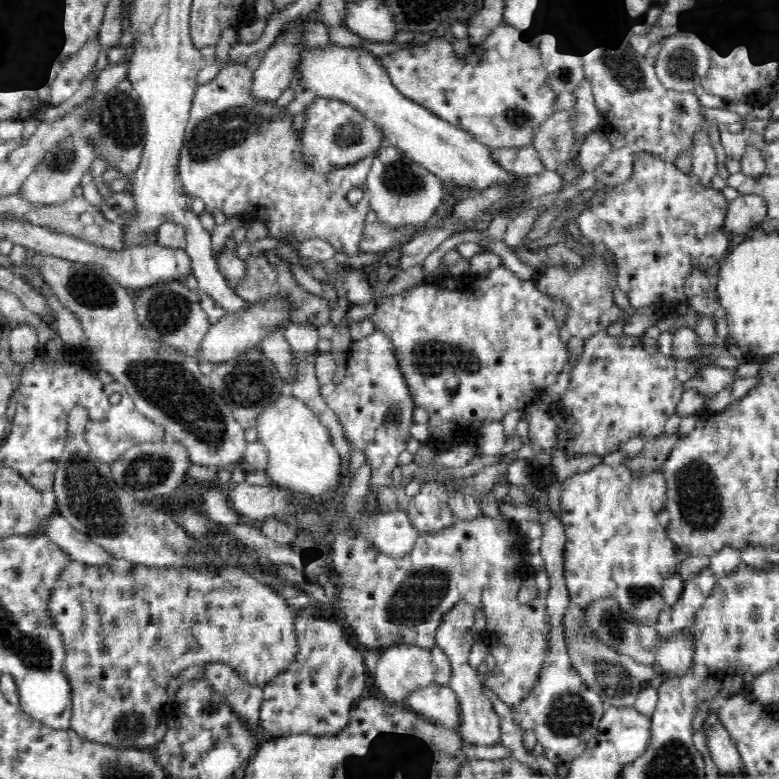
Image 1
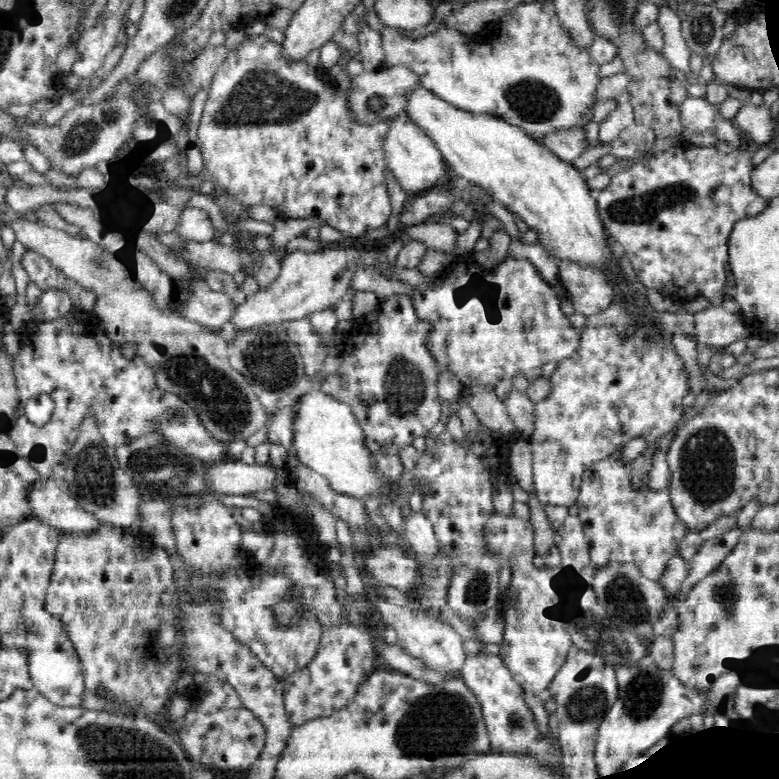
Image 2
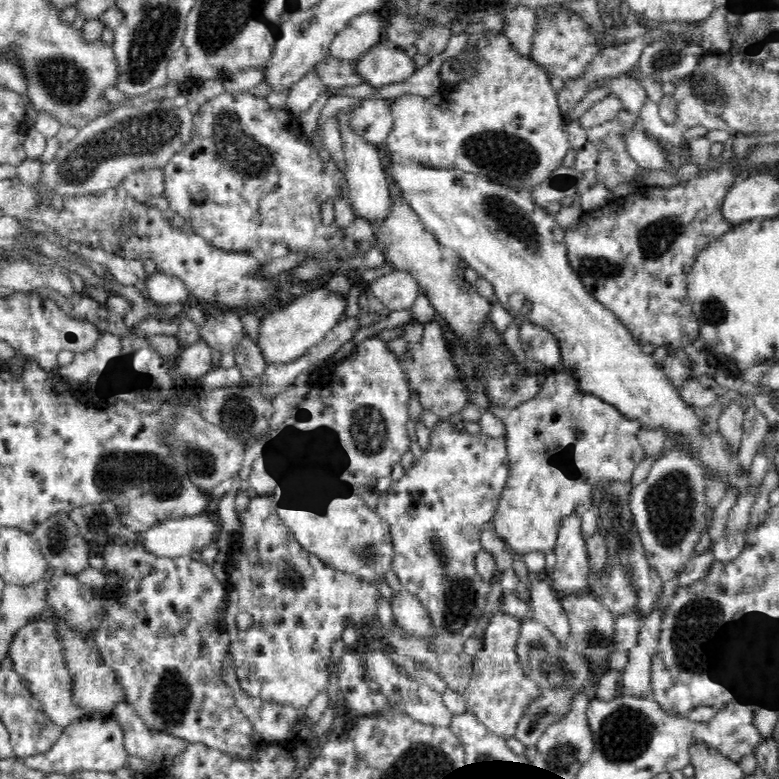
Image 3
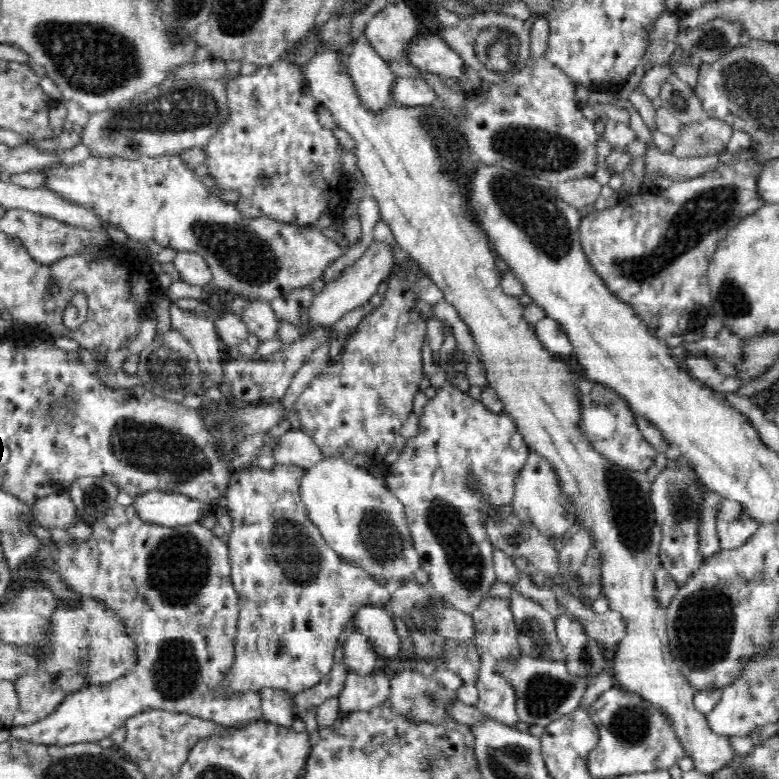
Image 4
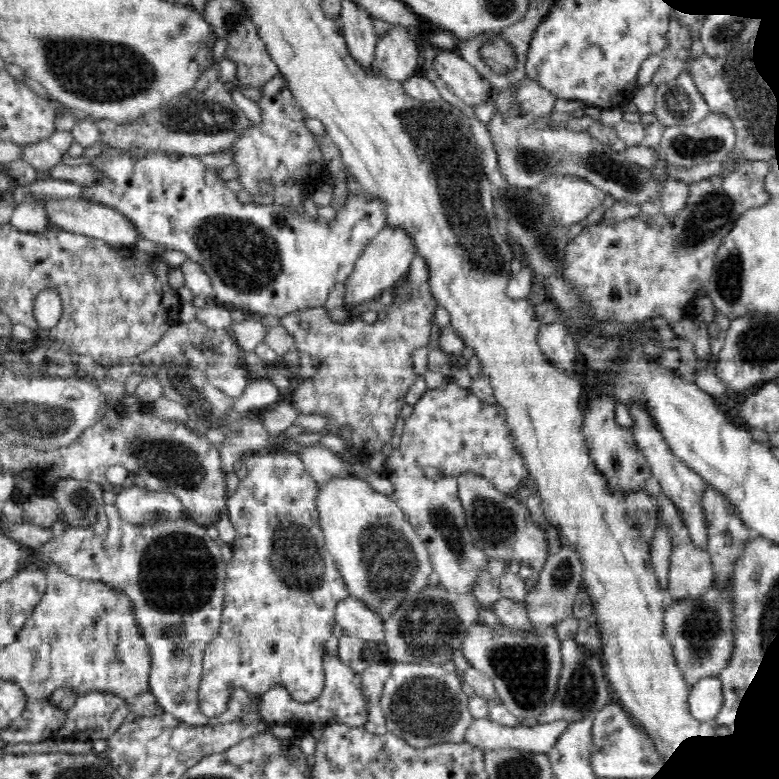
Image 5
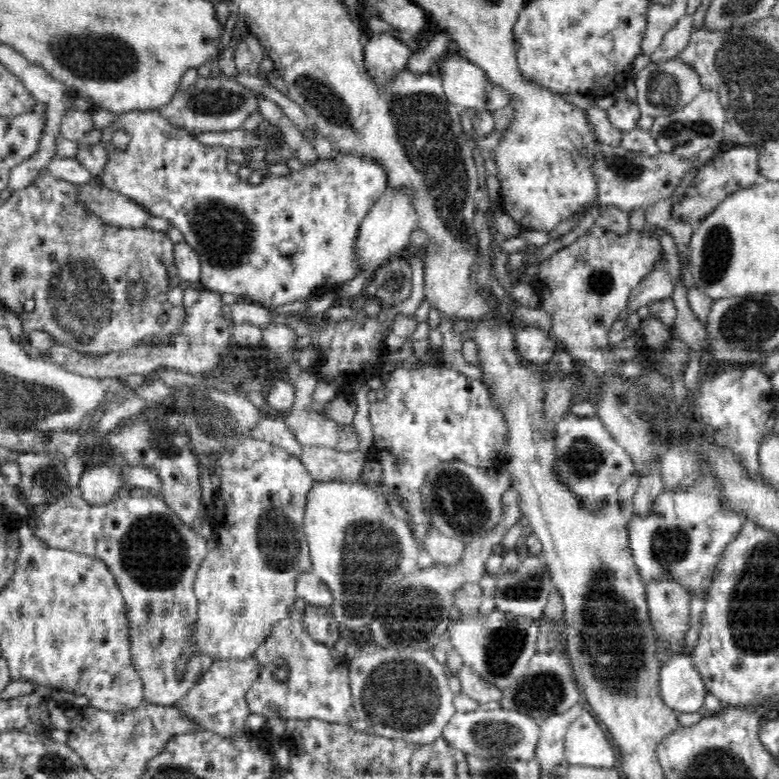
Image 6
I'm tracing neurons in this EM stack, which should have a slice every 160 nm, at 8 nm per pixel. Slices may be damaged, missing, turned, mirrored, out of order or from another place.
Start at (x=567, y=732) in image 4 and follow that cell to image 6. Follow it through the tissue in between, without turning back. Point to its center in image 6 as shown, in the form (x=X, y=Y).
(x=550, y=752)

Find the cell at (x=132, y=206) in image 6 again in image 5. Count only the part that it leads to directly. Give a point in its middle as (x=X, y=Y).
(x=85, y=218)

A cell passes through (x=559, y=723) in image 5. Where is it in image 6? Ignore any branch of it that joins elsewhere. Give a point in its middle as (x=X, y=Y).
(x=504, y=734)

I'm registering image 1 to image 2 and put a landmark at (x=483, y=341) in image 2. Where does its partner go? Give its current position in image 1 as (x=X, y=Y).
(x=467, y=365)

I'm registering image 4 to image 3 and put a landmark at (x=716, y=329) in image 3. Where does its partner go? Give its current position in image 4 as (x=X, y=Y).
(x=734, y=318)

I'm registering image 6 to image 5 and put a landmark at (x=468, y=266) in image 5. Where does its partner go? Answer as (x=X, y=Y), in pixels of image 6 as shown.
(x=451, y=248)

